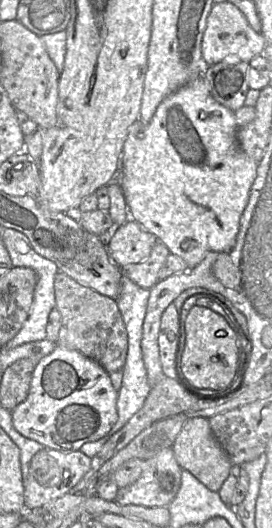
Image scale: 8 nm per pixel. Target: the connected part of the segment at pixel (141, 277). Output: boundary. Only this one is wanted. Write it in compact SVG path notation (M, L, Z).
M157 241L145 260L122 267L122 273L141 288L150 290L159 280L158 273L169 254L168 248Z

